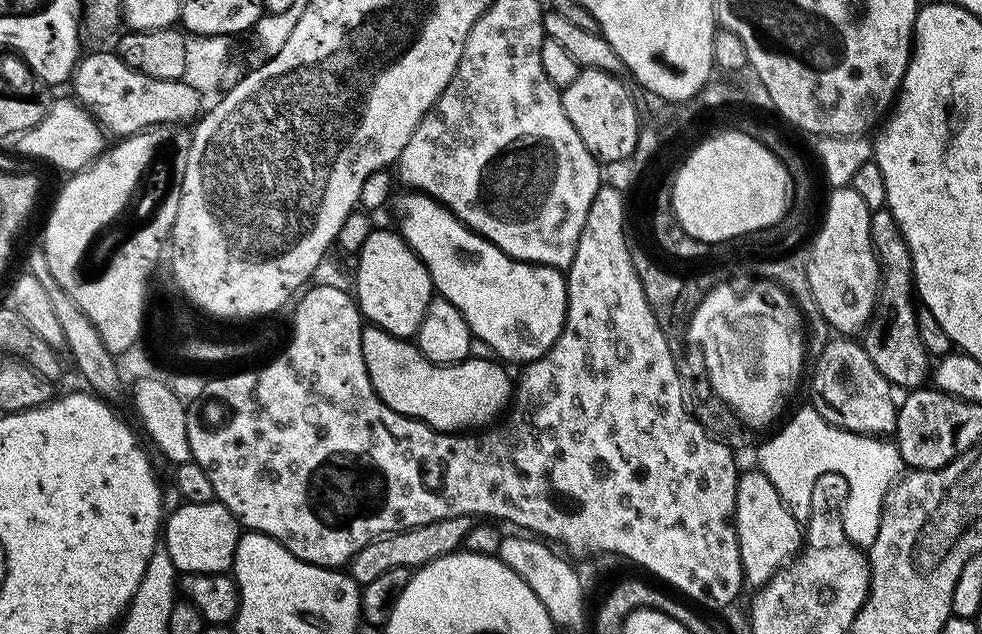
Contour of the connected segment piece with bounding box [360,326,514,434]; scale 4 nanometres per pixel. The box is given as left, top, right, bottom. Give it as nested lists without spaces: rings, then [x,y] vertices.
[[[365,327],[360,337],[362,358],[366,362],[368,377],[380,401],[398,414],[428,424],[435,432],[460,434],[465,430],[483,429],[495,421],[492,419],[496,415],[499,417],[509,407],[514,391],[514,380],[513,377],[508,377],[508,372],[504,369],[507,367],[495,359],[492,361],[469,358],[457,364],[435,364],[421,354],[411,339],[392,336],[381,328]]]

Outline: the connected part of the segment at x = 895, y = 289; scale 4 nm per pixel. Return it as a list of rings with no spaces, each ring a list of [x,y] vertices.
[[[886,206],[872,212],[870,238],[876,245],[880,271],[887,275],[883,277],[880,295],[876,298],[876,309],[862,332],[864,349],[866,354],[870,354],[870,362],[874,362],[874,366],[878,366],[880,373],[897,389],[925,387],[930,380],[930,357],[918,334],[918,300],[914,295],[914,281],[911,277],[912,255],[908,243],[901,238],[900,227],[894,222],[892,211]]]

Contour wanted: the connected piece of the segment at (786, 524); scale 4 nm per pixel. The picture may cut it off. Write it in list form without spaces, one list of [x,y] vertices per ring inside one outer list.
[[[759,470],[739,473],[736,482],[736,540],[740,544],[740,557],[744,583],[757,590],[770,582],[780,568],[788,564],[802,548],[802,524],[791,508],[784,505],[774,482]]]

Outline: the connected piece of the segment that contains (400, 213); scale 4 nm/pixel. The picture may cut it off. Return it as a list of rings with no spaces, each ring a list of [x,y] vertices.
[[[415,190],[405,193],[405,196],[396,196],[394,200],[396,216],[400,219],[400,237],[416,251],[420,261],[427,266],[433,289],[443,299],[458,306],[473,337],[479,343],[481,340],[486,347],[493,348],[497,352],[495,355],[504,362],[527,362],[546,355],[564,329],[568,309],[565,273],[546,264],[529,264],[526,260],[515,260],[512,256],[507,256],[501,248],[467,228],[447,206],[439,204],[433,196],[425,196],[423,192]]]

